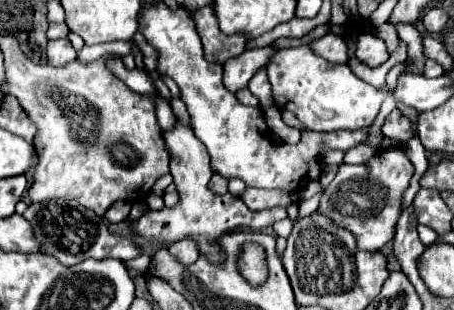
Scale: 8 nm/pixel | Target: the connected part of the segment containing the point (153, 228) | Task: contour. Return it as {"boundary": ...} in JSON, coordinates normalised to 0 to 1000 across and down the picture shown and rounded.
{"boundary":[[[385,387],[385,406],[377,419],[359,426],[368,484],[372,484],[372,542],[377,542],[377,568],[390,594],[394,613],[394,652],[381,671],[359,671],[359,677],[324,677],[306,710],[293,716],[293,742],[311,761],[324,768],[350,768],[350,774],[372,774],[372,781],[390,781],[403,768],[421,768],[438,787],[438,813],[456,819],[460,839],[469,845],[487,845],[491,819],[478,794],[478,774],[487,755],[504,748],[509,735],[553,735],[553,742],[579,742],[588,729],[597,729],[610,710],[632,703],[632,665],[610,665],[610,671],[588,671],[588,677],[570,677],[557,684],[548,677],[531,639],[496,626],[469,626],[456,594],[465,574],[465,535],[460,535],[460,497],[454,474],[447,471],[430,432],[421,426],[416,406],[403,406],[394,387]]]}

